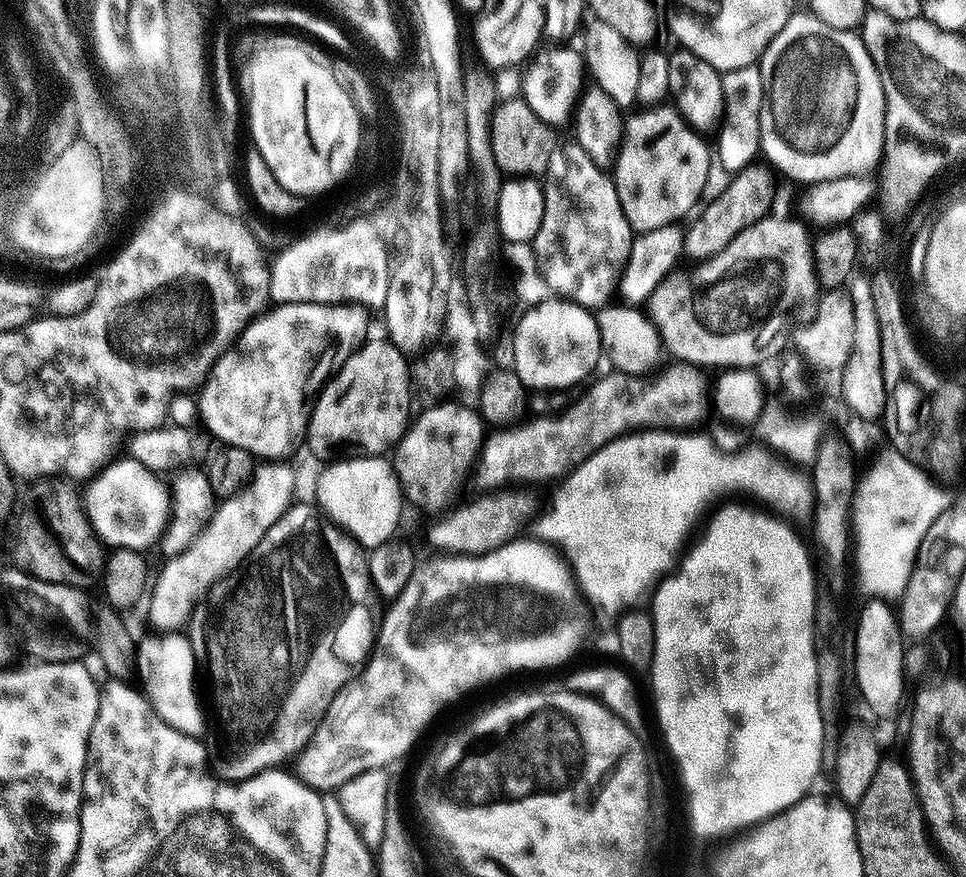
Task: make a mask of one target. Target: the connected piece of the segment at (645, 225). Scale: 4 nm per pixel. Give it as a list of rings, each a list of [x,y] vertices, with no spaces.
[[[650,106],[640,110],[637,116],[629,115],[624,128],[624,139],[614,160],[614,179],[622,210],[630,222],[633,233],[658,230],[667,224],[683,221],[682,218],[695,206],[701,203],[700,195],[708,184],[708,175],[714,168],[714,152],[703,135],[691,128],[675,107]]]

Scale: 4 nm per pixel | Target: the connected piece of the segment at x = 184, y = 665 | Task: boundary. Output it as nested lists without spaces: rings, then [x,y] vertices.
[[[179,633],[152,634],[137,645],[137,663],[146,664],[145,695],[163,721],[179,733],[201,737],[206,726],[204,712],[196,692],[196,658],[188,639]]]

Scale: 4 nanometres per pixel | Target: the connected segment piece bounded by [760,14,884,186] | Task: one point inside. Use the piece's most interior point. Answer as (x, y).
(800, 162)

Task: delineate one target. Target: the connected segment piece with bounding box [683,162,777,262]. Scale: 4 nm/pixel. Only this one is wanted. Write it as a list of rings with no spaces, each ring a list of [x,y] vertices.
[[[753,162],[747,168],[735,173],[729,179],[732,181],[721,192],[717,191],[712,196],[716,204],[709,199],[712,208],[704,204],[700,212],[700,220],[693,222],[692,229],[690,227],[687,229],[683,255],[688,258],[693,256],[696,262],[703,262],[707,260],[704,252],[712,253],[712,248],[721,252],[742,230],[754,226],[754,222],[763,220],[773,211],[772,199],[776,196],[775,179],[777,180],[777,177],[773,169],[760,162]]]

